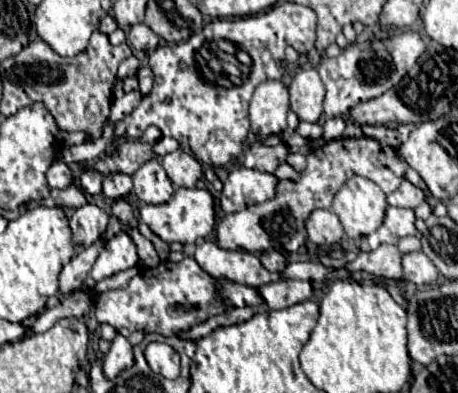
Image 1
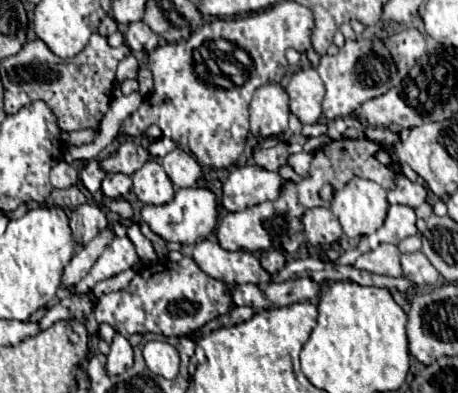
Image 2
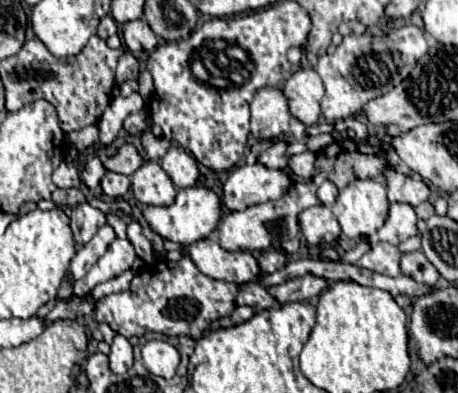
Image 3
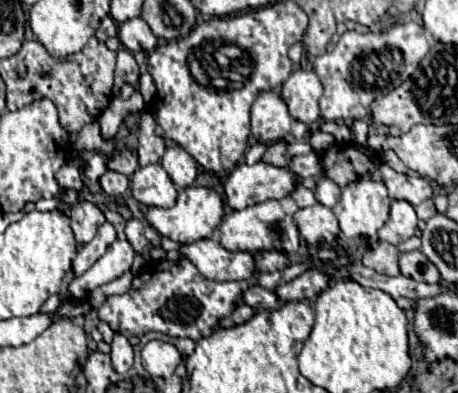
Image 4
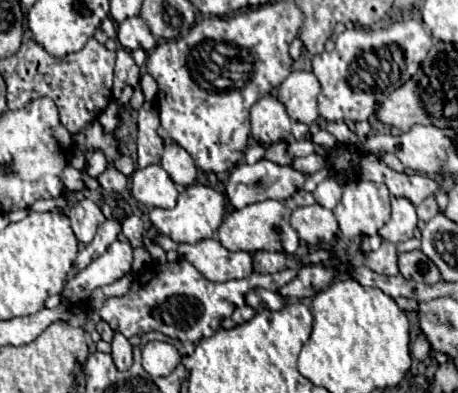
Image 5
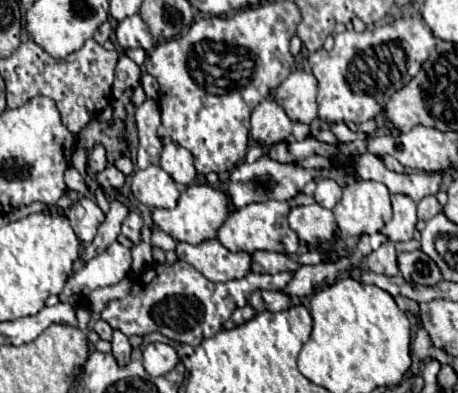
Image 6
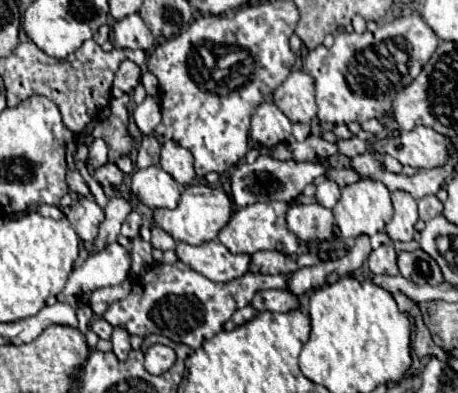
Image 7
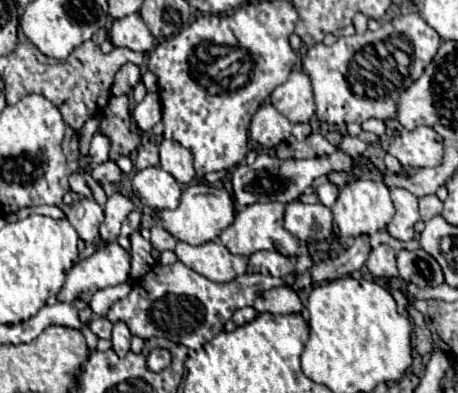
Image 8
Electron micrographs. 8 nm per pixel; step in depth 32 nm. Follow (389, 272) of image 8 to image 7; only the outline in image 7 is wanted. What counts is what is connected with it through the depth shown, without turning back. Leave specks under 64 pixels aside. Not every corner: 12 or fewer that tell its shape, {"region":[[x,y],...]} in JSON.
{"region":[[378,246],[368,256],[372,274],[396,276],[396,250]]}

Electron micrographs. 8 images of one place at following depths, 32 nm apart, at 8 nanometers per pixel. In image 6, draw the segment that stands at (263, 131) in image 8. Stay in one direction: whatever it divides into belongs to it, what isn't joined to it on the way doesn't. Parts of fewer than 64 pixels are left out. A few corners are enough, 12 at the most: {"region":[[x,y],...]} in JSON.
{"region":[[272,98],[252,112],[250,134],[270,148],[292,134],[292,122]]}

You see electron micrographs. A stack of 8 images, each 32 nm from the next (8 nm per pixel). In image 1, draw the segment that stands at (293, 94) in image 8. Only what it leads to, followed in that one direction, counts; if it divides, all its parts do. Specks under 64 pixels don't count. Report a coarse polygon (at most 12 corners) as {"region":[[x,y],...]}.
{"region":[[314,68],[288,84],[290,108],[304,122],[322,116],[324,84]]}

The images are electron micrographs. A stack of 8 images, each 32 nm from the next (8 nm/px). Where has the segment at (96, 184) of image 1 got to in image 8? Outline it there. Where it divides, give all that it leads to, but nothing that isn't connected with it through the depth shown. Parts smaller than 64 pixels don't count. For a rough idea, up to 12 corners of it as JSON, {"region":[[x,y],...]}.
{"region":[[96,132],[90,144],[92,164],[108,160],[110,140]]}

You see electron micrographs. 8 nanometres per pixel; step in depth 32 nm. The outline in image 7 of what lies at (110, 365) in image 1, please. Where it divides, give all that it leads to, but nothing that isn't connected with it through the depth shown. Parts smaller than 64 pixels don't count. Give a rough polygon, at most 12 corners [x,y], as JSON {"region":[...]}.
{"region":[[116,326],[112,346],[118,360],[126,360],[130,352],[130,334]]}

